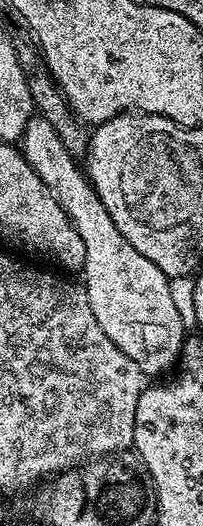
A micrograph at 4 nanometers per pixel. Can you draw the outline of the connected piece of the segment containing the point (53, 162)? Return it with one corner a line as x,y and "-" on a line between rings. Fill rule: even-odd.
40,113
34,114
32,119
27,121
27,129
25,134
19,140
20,150
23,152
25,160
35,169
35,173
41,178
41,184
48,191
53,192
57,203
65,210
66,217
69,218
72,230
81,238
81,247
85,250
85,279
83,278
83,286
87,297
91,301
91,313
95,313
95,321
99,321
99,329
103,329
103,333
107,333
107,337
111,337
111,341
115,341
115,345
119,345
119,349
123,349
123,353
127,353
127,357
131,357
131,361
135,361
135,365
139,365
142,376
157,375
153,377
161,377
164,371
172,372
178,366
181,358
181,350
187,338
187,325
179,317
179,309
175,309
174,301
171,297
171,289
169,288
170,278
163,273
163,269
159,269
159,265
155,265
155,261
147,261
147,257
143,257
143,253
139,253
139,249
135,249
135,245
131,245
131,241
127,241
127,237
123,237
123,233
119,233
119,229
115,229
115,221
111,221
111,213
107,213
107,209
103,205
103,201
99,197
99,193
89,182
89,176
83,170
78,160
67,149
67,145
63,145
63,141
59,141
59,133
55,133
55,128
51,126
51,121
47,121

